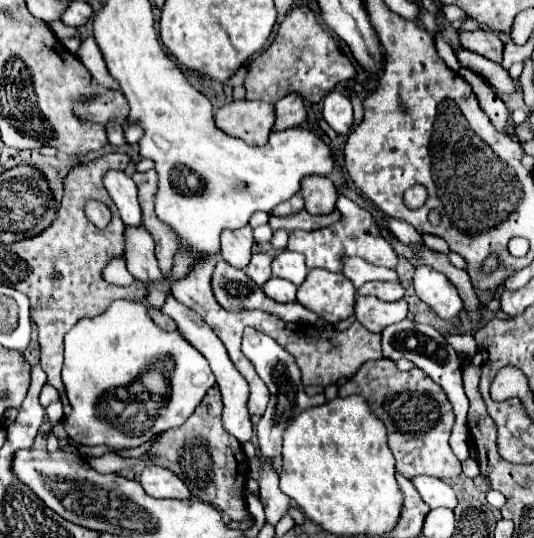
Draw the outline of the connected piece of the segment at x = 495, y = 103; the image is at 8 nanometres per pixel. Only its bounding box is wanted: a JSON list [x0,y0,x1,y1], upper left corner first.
[459,67,511,133]

